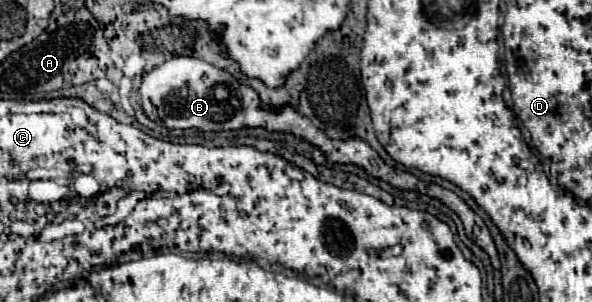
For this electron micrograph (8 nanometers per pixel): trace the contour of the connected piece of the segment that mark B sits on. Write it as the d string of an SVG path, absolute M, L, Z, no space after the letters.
M178 56L164 62L160 68L146 72L142 76L138 94L140 94L140 104L144 114L150 120L160 118L162 126L168 130L196 128L202 132L222 132L222 130L240 130L240 128L266 128L270 132L288 132L320 148L330 164L354 164L364 172L368 172L370 176L380 178L398 190L414 190L414 186L420 184L420 180L414 178L412 174L402 170L398 172L396 168L386 166L384 160L368 146L368 142L360 138L350 138L348 142L332 142L330 138L326 138L322 130L312 126L308 118L296 114L294 108L286 106L280 112L268 110L250 86L238 84L238 80L228 72L222 72L198 58Z

